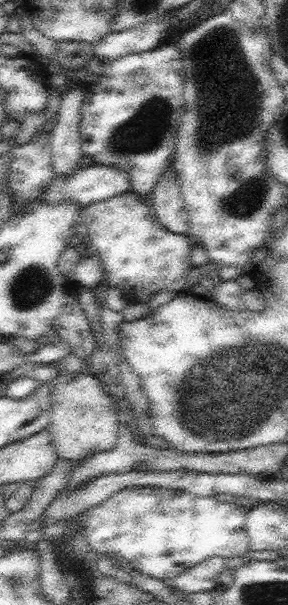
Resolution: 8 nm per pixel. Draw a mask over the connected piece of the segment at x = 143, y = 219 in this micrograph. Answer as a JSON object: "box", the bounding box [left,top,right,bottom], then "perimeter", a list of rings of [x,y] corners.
{"box":[82,191,194,304],"perimeter":[[[127,191],[119,196],[94,202],[82,208],[82,239],[91,245],[101,258],[105,268],[105,277],[111,286],[120,288],[123,292],[135,292],[135,302],[145,304],[150,302],[161,290],[170,293],[185,293],[188,291],[187,276],[194,268],[191,261],[192,246],[190,237],[165,229],[157,217],[149,199],[141,198],[135,191]]]}

